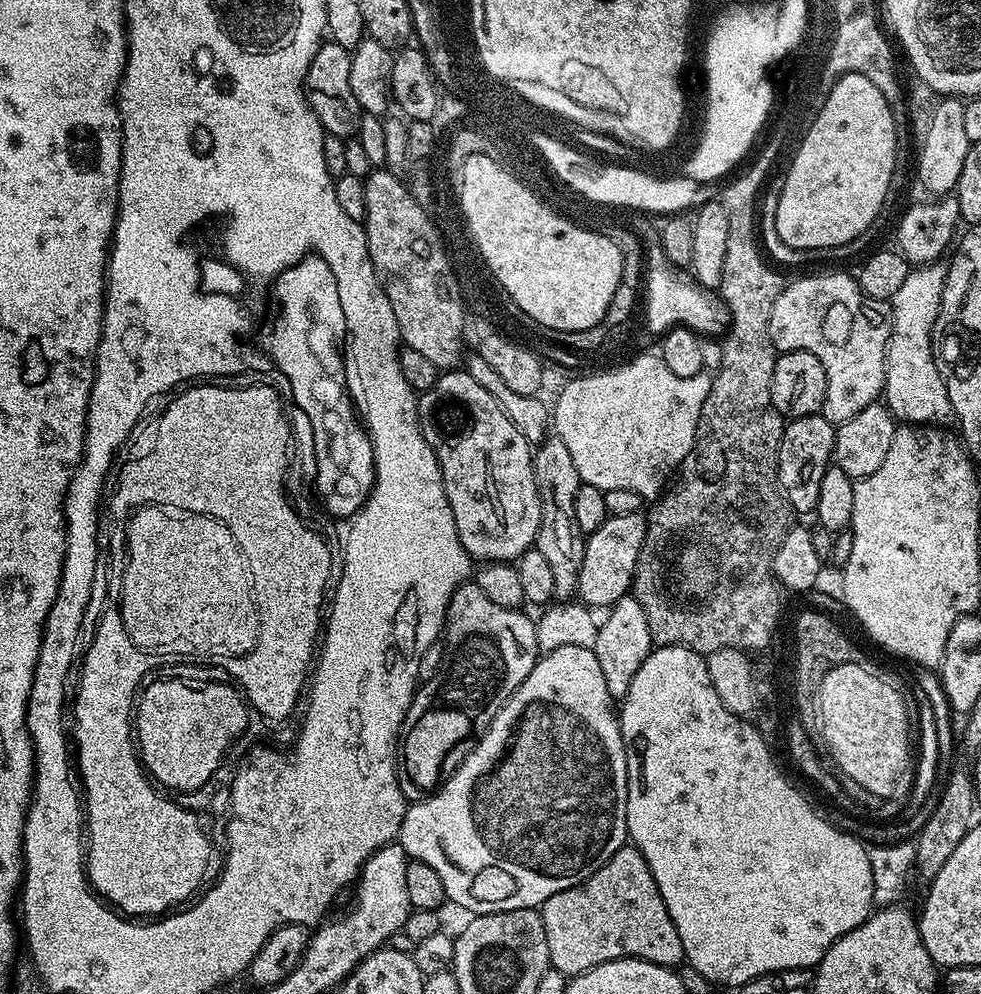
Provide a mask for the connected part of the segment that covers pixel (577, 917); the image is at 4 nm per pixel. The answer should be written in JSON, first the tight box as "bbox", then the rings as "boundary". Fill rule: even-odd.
{"bbox":[542,846,684,978],"boundary":[[[631,846],[619,848],[583,884],[546,898],[542,915],[548,943],[548,963],[569,978],[580,976],[594,966],[611,960],[645,960],[671,969],[684,960],[682,938],[678,938],[678,930],[670,918],[670,910],[666,910],[666,902],[662,902],[658,882],[654,882],[654,874],[650,874],[650,866],[646,866],[644,855]]]}

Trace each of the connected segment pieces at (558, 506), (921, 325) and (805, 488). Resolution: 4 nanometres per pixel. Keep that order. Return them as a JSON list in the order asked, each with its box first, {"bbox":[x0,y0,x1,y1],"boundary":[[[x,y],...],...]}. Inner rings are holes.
[{"bbox":[532,434,585,602],"boundary":[[[555,434],[539,441],[532,453],[532,469],[540,499],[540,529],[534,546],[546,557],[546,562],[550,562],[554,574],[553,597],[564,602],[577,595],[578,570],[584,553],[585,537],[576,527],[574,518],[574,494],[578,494],[582,481],[574,461],[570,459],[570,450],[566,450],[566,442]]]},{"bbox":[883,262,953,426],"boundary":[[[935,262],[913,267],[906,274],[906,282],[898,294],[890,301],[892,306],[892,336],[888,339],[888,349],[884,355],[884,390],[883,399],[886,401],[892,415],[897,421],[905,424],[922,424],[925,426],[944,426],[947,420],[953,419],[950,406],[950,394],[946,394],[944,373],[936,365],[932,353],[932,331],[938,318],[938,310],[942,306],[942,290],[946,286],[948,264]]]},{"bbox":[776,414,836,513],"boundary":[[[822,414],[815,416],[794,416],[784,425],[782,442],[778,446],[776,459],[776,481],[793,513],[815,513],[818,493],[822,486],[822,474],[833,463],[836,425],[830,423]]]}]

